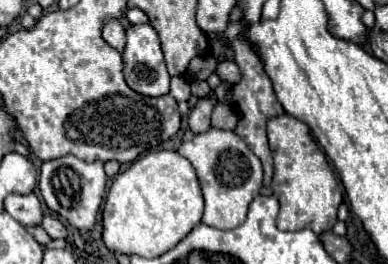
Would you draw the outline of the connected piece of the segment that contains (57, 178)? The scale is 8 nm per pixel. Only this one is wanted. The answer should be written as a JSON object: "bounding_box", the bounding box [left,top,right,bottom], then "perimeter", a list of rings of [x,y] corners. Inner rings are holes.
{"bounding_box":[38,155,106,235],"perimeter":[[[64,155],[60,159],[46,161],[42,163],[42,169],[40,169],[38,189],[50,211],[66,219],[74,229],[78,229],[78,233],[88,235],[96,225],[96,215],[106,193],[104,165],[100,161],[86,163],[74,155]]]}

